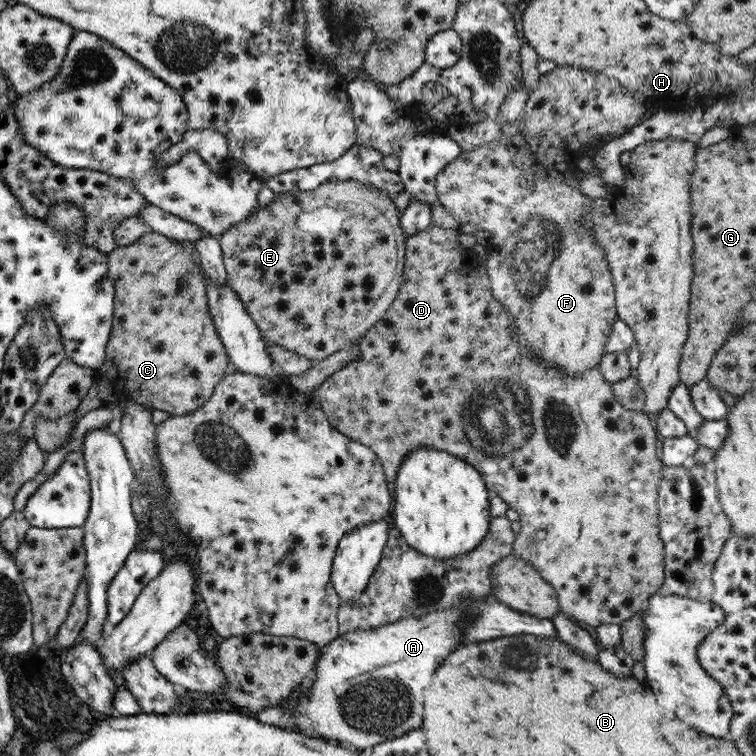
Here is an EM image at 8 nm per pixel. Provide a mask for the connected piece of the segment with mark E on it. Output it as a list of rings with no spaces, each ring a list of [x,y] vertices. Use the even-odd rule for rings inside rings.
[[[325,181],[317,185],[316,189],[301,191],[289,191],[279,193],[273,201],[269,201],[266,207],[259,207],[249,217],[231,225],[229,229],[217,236],[218,245],[222,252],[222,264],[226,273],[226,281],[230,290],[241,302],[245,312],[259,330],[260,336],[267,342],[281,346],[293,354],[305,357],[312,363],[329,358],[339,349],[348,347],[361,339],[379,320],[389,306],[394,302],[397,295],[404,267],[404,242],[405,234],[399,226],[401,212],[395,208],[393,199],[381,189],[375,189],[359,181]]]

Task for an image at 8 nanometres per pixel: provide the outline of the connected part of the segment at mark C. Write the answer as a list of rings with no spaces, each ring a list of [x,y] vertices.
[[[151,231],[139,236],[135,242],[131,242],[127,246],[116,246],[111,252],[107,253],[108,280],[112,283],[114,289],[113,318],[111,319],[111,331],[105,345],[105,357],[103,357],[101,365],[95,369],[95,377],[97,379],[105,378],[105,382],[109,383],[111,398],[113,398],[111,403],[127,404],[132,402],[147,410],[162,410],[170,416],[187,414],[200,408],[211,397],[213,387],[230,371],[227,350],[219,341],[212,324],[212,318],[208,313],[204,276],[202,276],[202,268],[198,264],[194,250],[194,243],[186,248],[180,241],[169,239],[165,235]]]

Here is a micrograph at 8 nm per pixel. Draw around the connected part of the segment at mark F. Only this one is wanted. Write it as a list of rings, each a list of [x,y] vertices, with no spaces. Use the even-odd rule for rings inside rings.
[[[561,66],[554,67],[550,72],[540,75],[537,86],[533,88],[527,95],[527,101],[523,105],[523,110],[520,114],[521,123],[519,123],[519,131],[513,136],[506,137],[505,140],[495,139],[489,141],[485,145],[475,147],[475,149],[462,150],[459,156],[453,161],[446,164],[434,178],[434,189],[437,200],[441,202],[441,206],[459,222],[460,229],[467,225],[475,226],[478,229],[478,234],[485,246],[488,256],[486,257],[485,274],[490,283],[490,290],[495,301],[499,302],[505,313],[514,321],[514,330],[518,332],[520,341],[525,341],[529,353],[535,353],[535,359],[561,369],[565,375],[581,375],[585,373],[585,369],[599,364],[601,357],[605,352],[605,343],[609,337],[611,326],[616,318],[616,310],[614,306],[614,286],[612,277],[610,276],[606,260],[605,249],[601,245],[597,245],[597,241],[591,235],[591,229],[581,225],[581,216],[589,214],[589,197],[581,193],[579,189],[579,178],[581,173],[576,165],[576,160],[583,157],[581,148],[585,144],[591,144],[593,137],[611,136],[613,139],[621,135],[623,132],[630,130],[635,125],[638,125],[639,120],[643,120],[644,106],[634,99],[632,95],[625,92],[624,87],[617,83],[617,80],[609,78],[606,74],[589,73],[578,67]]]

